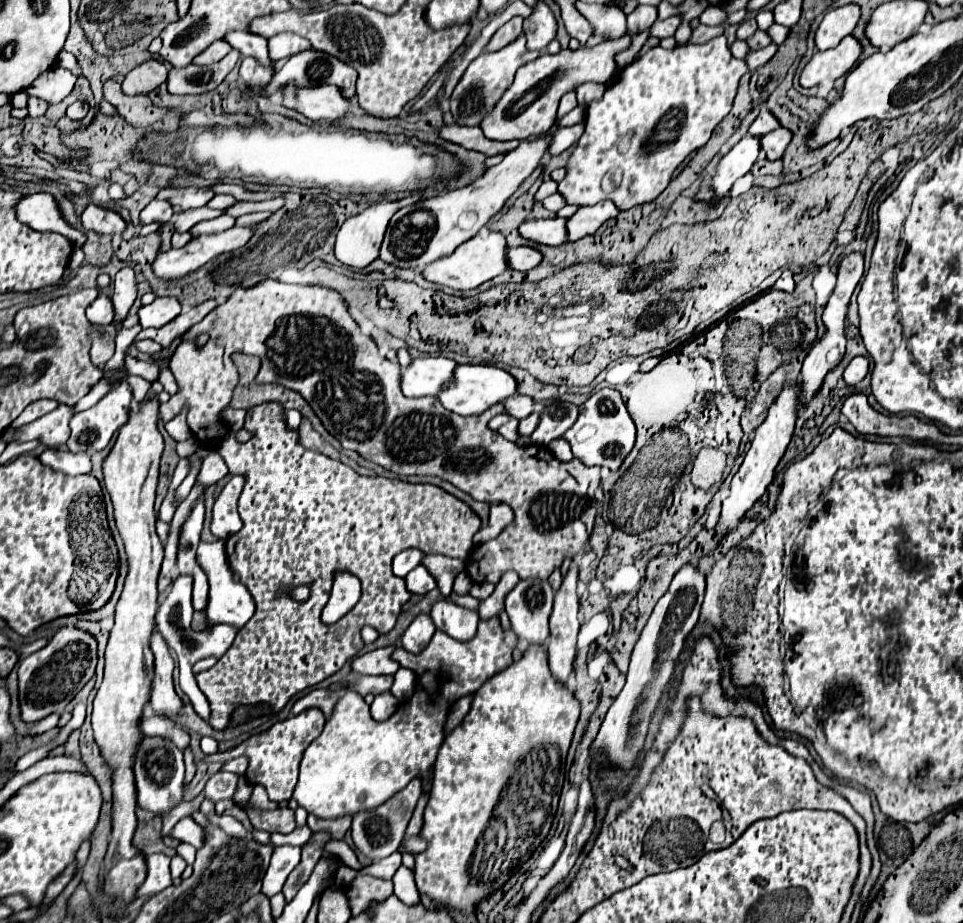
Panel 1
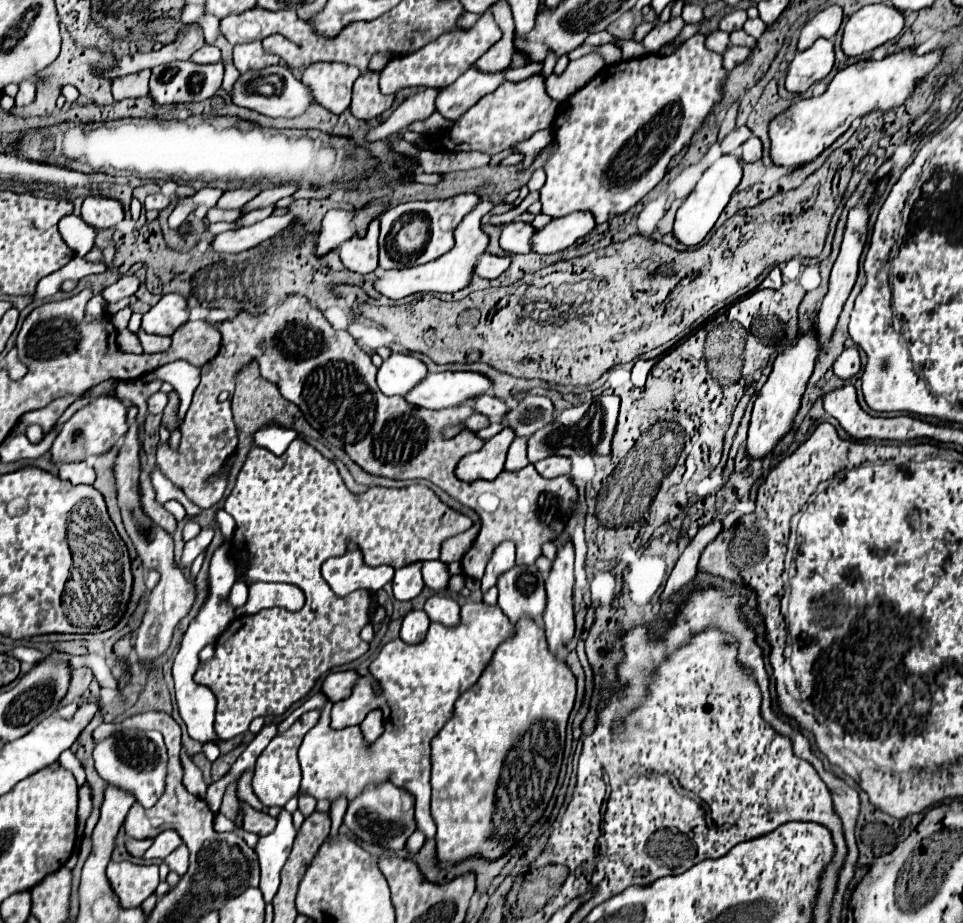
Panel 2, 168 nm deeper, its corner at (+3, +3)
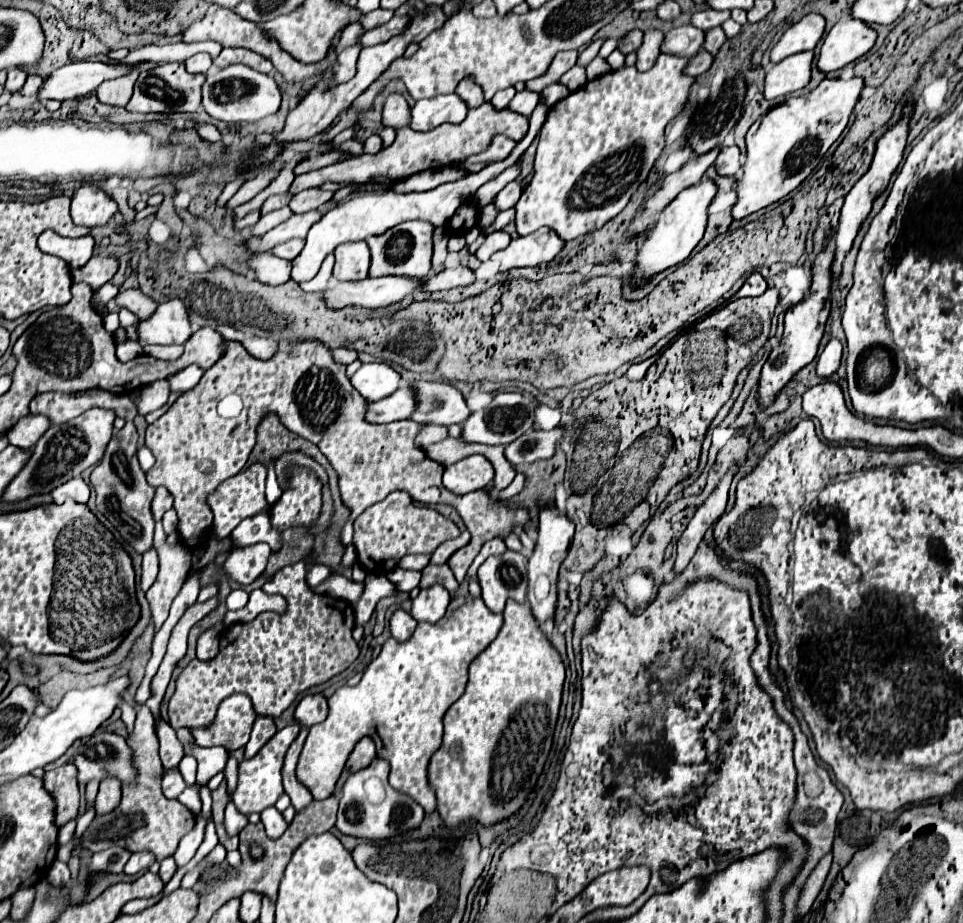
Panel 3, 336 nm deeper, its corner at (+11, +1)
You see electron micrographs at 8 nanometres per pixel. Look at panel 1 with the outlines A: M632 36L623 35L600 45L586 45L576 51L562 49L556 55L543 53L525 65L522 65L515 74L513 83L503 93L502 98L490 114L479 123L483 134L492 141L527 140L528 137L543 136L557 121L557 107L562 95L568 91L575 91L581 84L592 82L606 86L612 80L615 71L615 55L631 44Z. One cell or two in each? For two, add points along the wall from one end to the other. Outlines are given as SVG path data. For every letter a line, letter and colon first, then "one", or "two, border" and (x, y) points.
A: one

